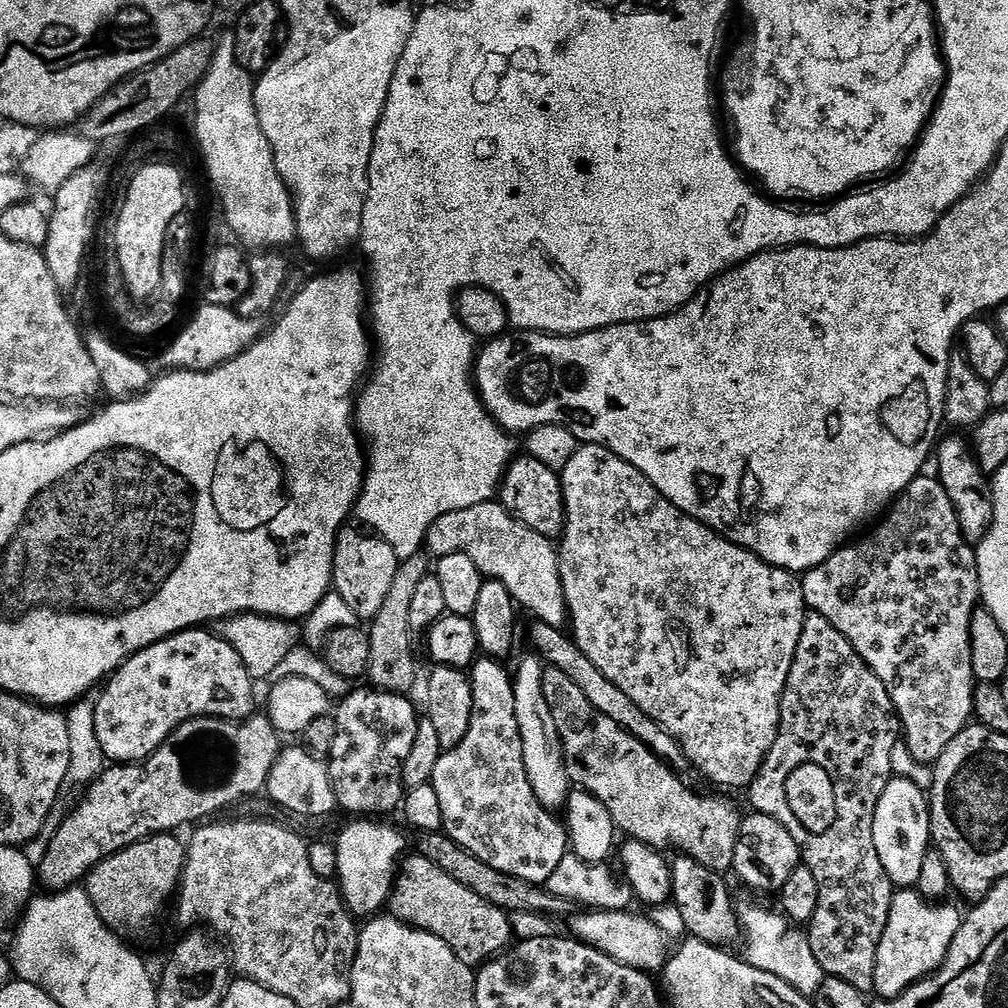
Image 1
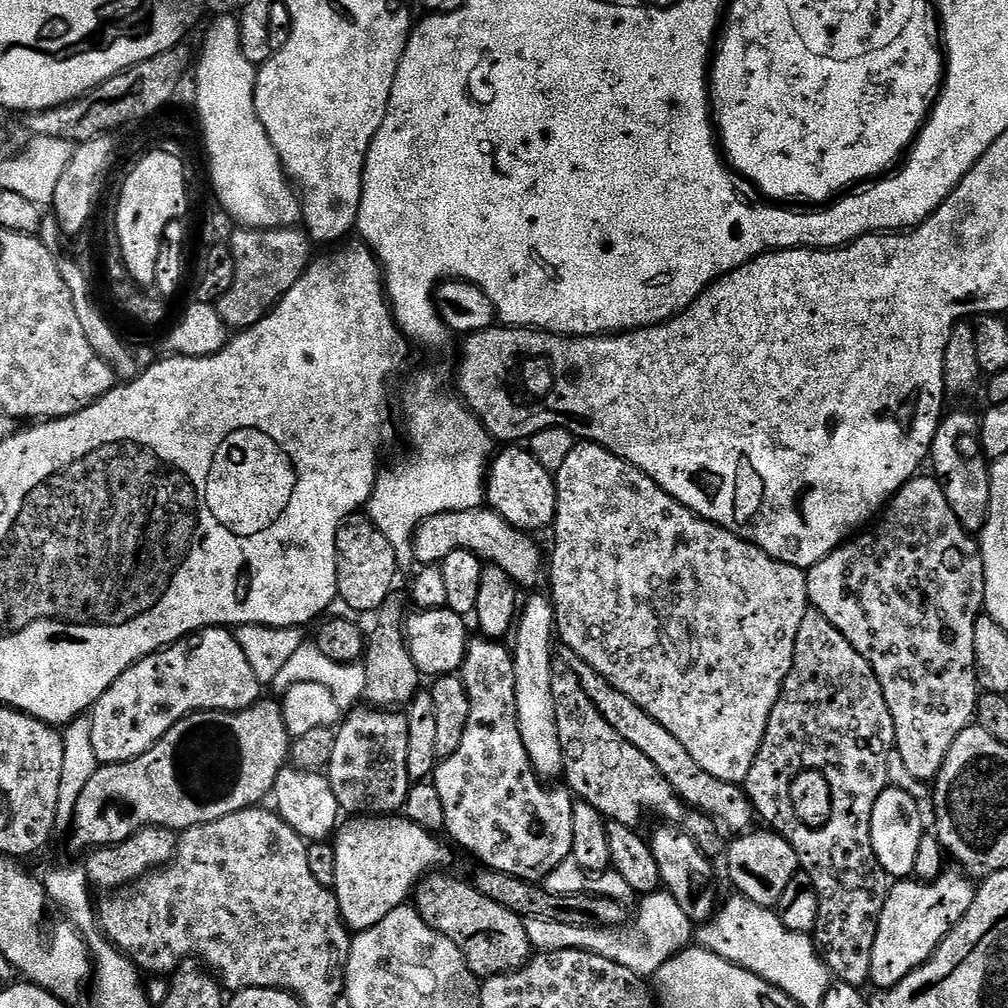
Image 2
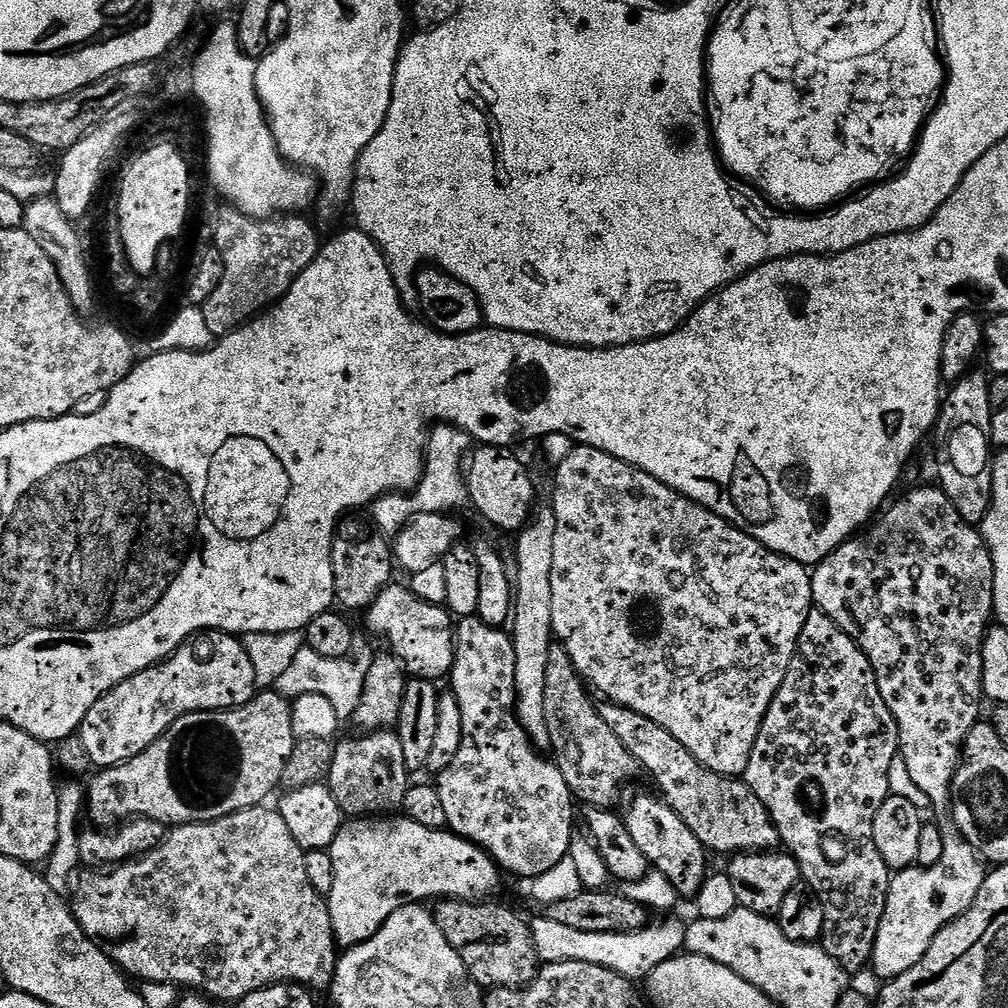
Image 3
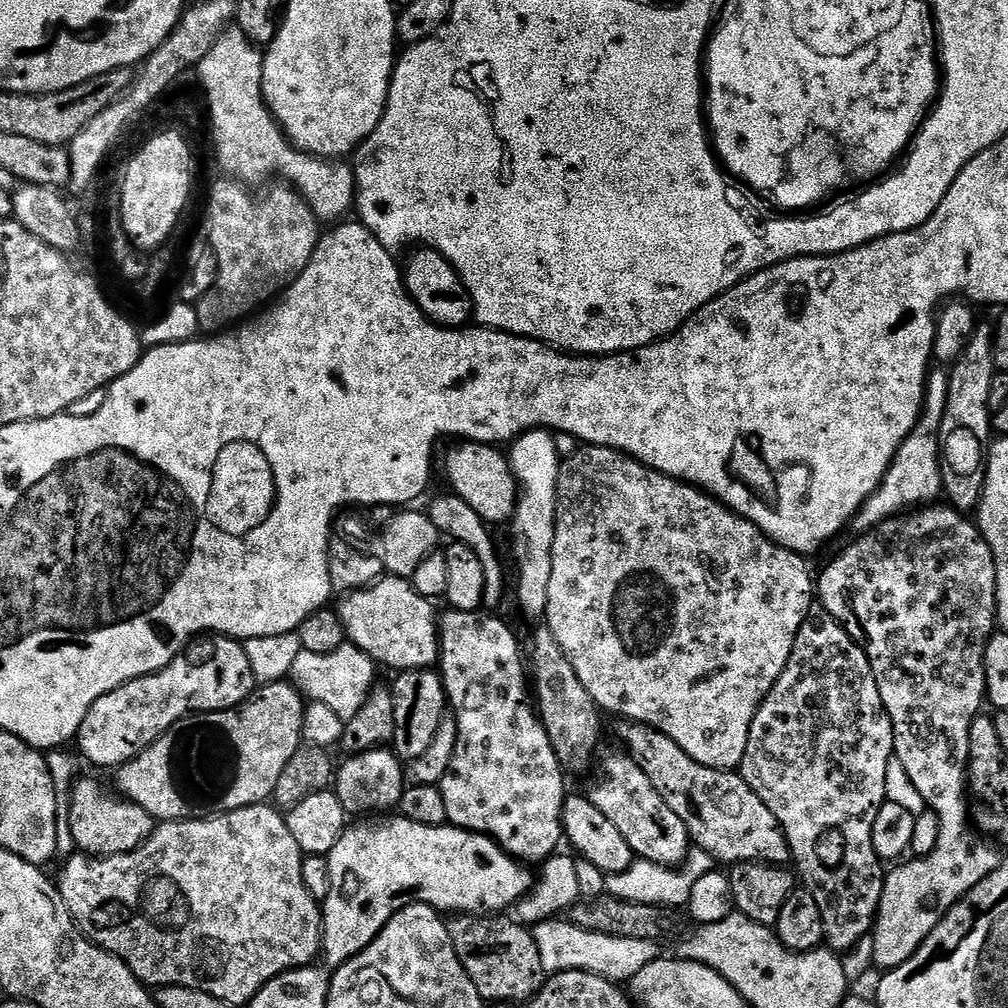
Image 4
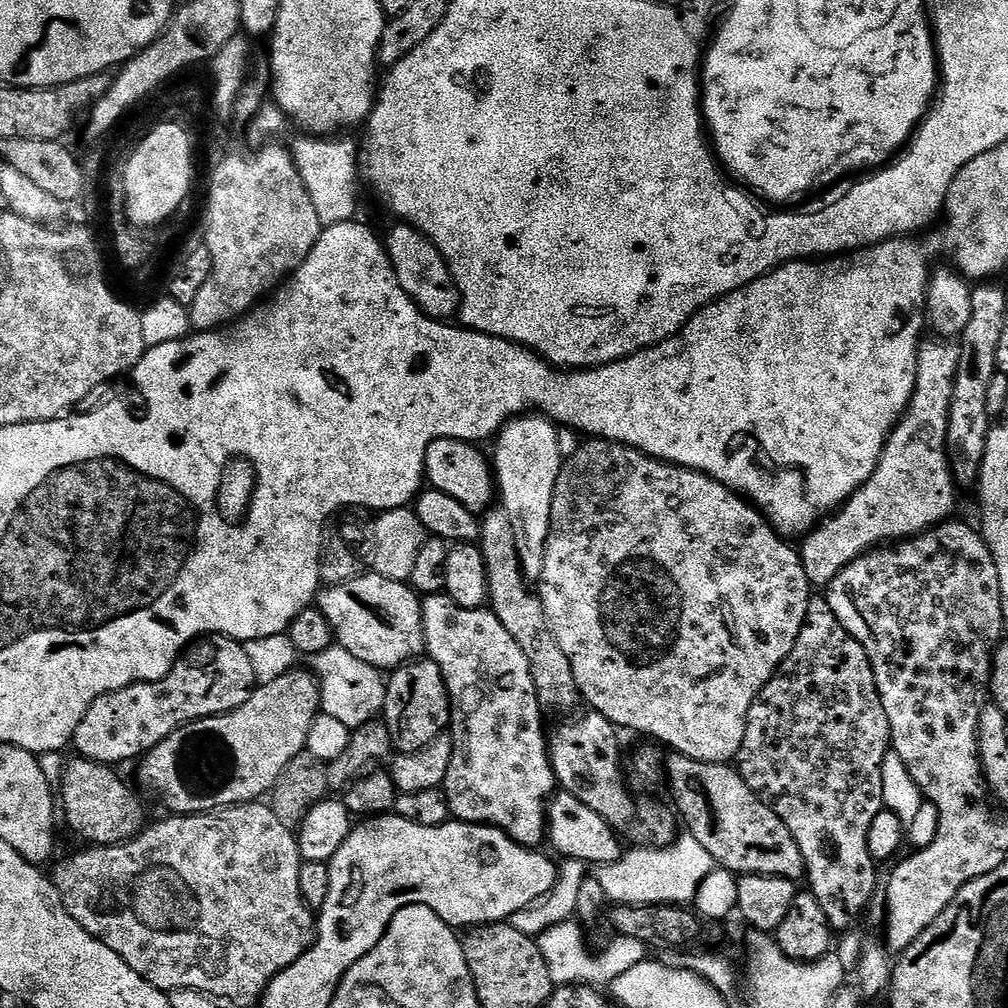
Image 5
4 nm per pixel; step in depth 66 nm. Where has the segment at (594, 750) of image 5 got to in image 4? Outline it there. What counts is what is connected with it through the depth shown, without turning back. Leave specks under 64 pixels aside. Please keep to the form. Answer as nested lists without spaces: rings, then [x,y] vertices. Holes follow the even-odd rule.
[[[627,751],[612,752],[600,764],[592,785],[586,789],[588,801],[622,833],[622,838],[630,842],[630,850],[639,859],[649,860],[655,864],[664,864],[668,868],[683,865],[687,861],[693,847],[692,837],[686,830],[686,822],[666,806],[666,801],[658,790],[654,790],[650,778],[642,774],[642,770]]]

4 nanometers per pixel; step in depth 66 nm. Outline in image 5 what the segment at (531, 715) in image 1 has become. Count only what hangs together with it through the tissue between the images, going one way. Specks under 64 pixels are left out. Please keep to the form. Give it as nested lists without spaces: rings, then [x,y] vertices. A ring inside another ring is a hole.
[[[525,414],[509,420],[495,441],[494,480],[498,485],[498,500],[510,518],[510,526],[514,526],[514,546],[518,546],[524,577],[530,582],[539,581],[546,566],[554,482],[558,482],[562,463],[560,436],[556,431],[557,425],[547,416]]]

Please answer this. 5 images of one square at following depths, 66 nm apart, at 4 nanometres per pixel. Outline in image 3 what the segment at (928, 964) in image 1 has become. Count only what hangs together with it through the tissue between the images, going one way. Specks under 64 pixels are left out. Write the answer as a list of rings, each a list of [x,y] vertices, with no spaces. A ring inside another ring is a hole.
[[[955,830],[944,832],[942,858],[934,866],[901,868],[895,873],[888,887],[886,910],[882,910],[882,926],[878,926],[878,938],[874,938],[870,972],[887,982],[906,974],[910,966],[922,962],[922,954],[930,950],[930,942],[954,918],[966,914],[982,890],[986,875],[985,861],[960,837]]]

